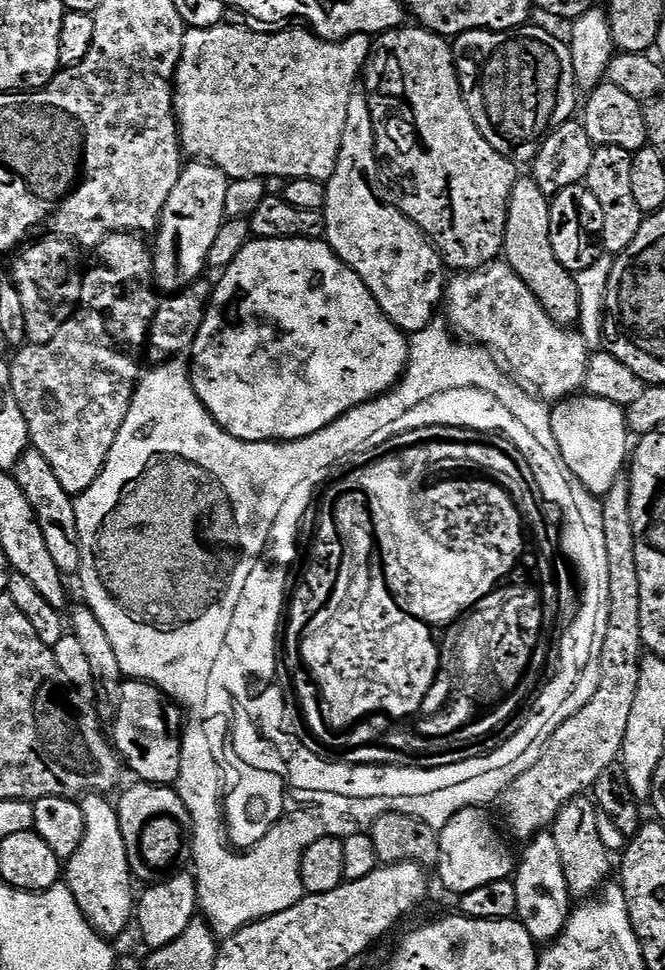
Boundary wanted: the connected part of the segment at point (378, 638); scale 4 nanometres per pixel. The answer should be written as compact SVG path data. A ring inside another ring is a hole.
M334 606L326 609L325 616L324 625L310 629L299 645L304 664L310 672L318 672L315 681L328 704L334 729L364 724L367 716L379 712L392 720L404 720L427 702L440 672L440 648L429 625L406 610L392 626L384 626L384 618L374 618L374 612L336 612ZM346 676L356 682L356 688L338 682Z

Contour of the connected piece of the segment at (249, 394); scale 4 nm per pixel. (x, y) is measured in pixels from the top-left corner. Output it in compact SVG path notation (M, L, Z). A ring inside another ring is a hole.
M271 238L272 240L249 239L248 244L238 254L236 272L236 309L228 320L228 325L220 332L216 340L216 353L208 360L208 381L202 384L202 399L212 417L234 438L248 440L251 444L265 442L287 442L289 440L307 440L316 436L324 428L331 428L336 420L347 417L349 412L367 404L369 400L385 395L393 389L404 376L410 364L410 340L399 324L387 311L380 309L376 301L377 293L367 280L352 269L351 263L344 260L323 239L297 240L295 238Z

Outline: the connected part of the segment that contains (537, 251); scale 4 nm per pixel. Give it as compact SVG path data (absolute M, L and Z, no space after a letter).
M519 177L512 189L512 201L509 204L509 232L505 236L504 256L508 258L507 263L534 290L549 314L559 324L572 326L580 312L583 313L584 307L575 275L559 263L554 254L553 235L554 220L552 224L550 204L543 190L534 179Z

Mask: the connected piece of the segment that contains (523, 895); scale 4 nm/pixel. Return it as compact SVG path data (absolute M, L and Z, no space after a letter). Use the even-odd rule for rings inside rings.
M548 832L540 833L539 836L533 837L525 848L514 876L520 920L533 940L540 944L543 942L548 944L559 939L567 927L574 910L574 898L561 864L560 850L555 835Z

